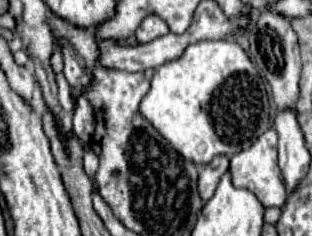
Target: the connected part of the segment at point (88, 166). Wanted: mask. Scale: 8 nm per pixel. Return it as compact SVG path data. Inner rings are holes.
M86 148L82 160L84 160L84 172L86 172L90 178L95 176L96 168L98 168L98 156L96 156L90 148Z

